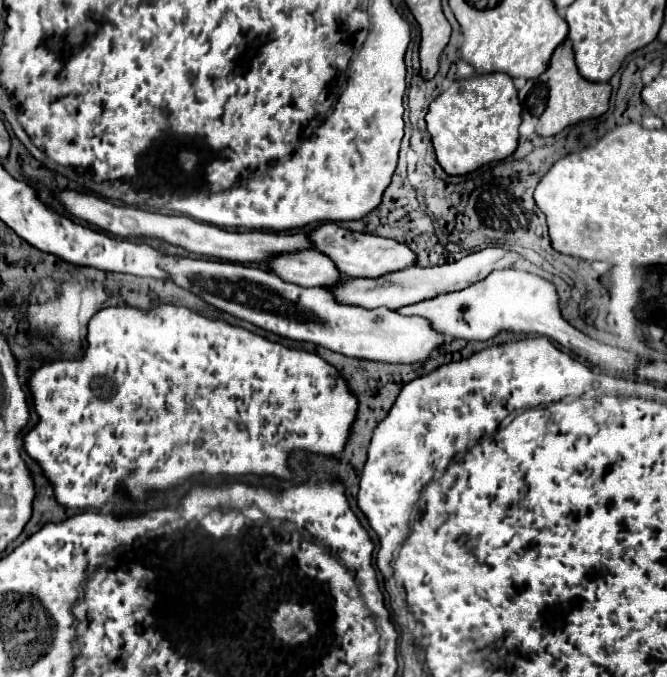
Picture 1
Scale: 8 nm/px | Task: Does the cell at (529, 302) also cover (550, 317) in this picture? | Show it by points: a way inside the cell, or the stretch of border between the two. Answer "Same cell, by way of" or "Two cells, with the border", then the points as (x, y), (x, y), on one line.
Same cell, by way of (540, 310)

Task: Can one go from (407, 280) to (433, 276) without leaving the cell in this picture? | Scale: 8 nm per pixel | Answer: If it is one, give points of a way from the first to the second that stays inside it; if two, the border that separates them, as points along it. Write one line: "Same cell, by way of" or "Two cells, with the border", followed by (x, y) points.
Same cell, by way of (420, 279)

